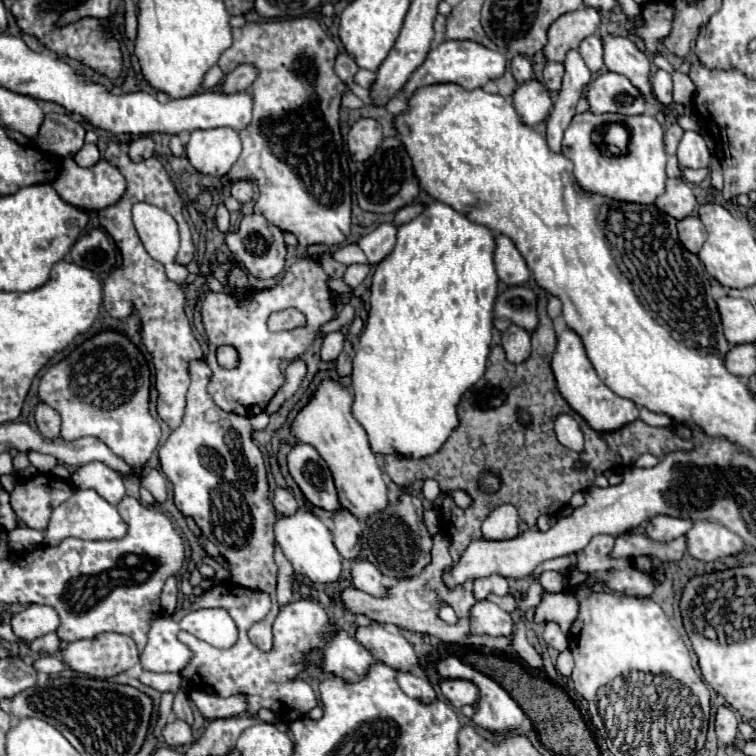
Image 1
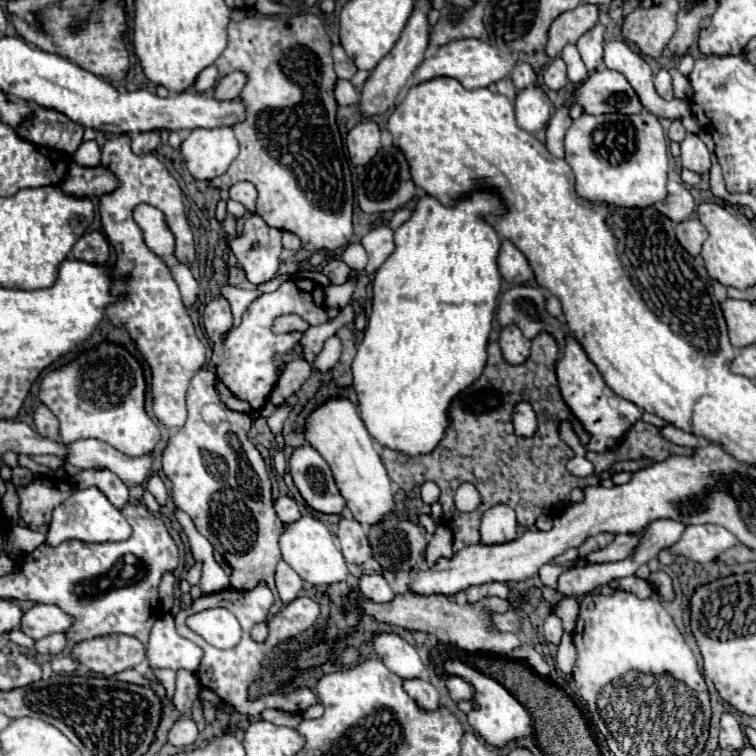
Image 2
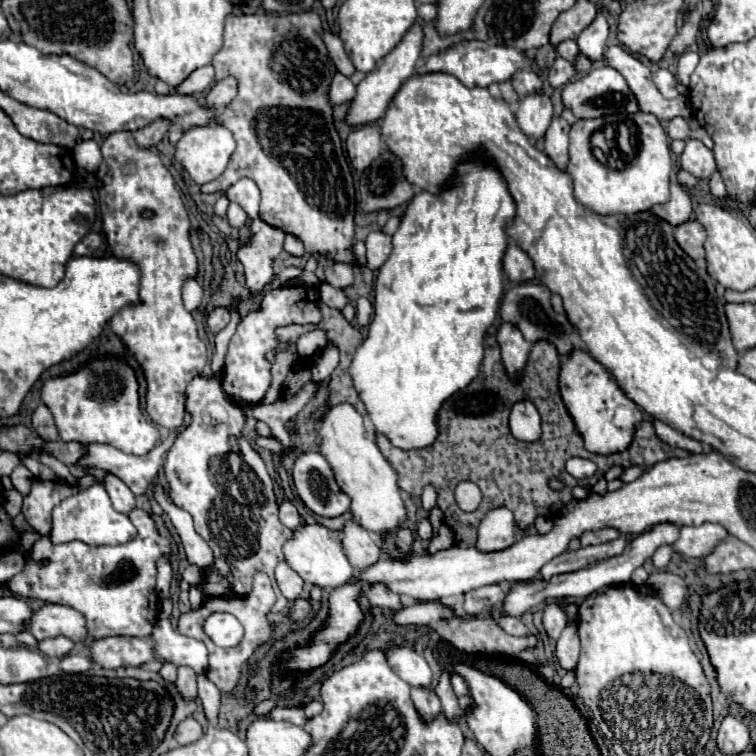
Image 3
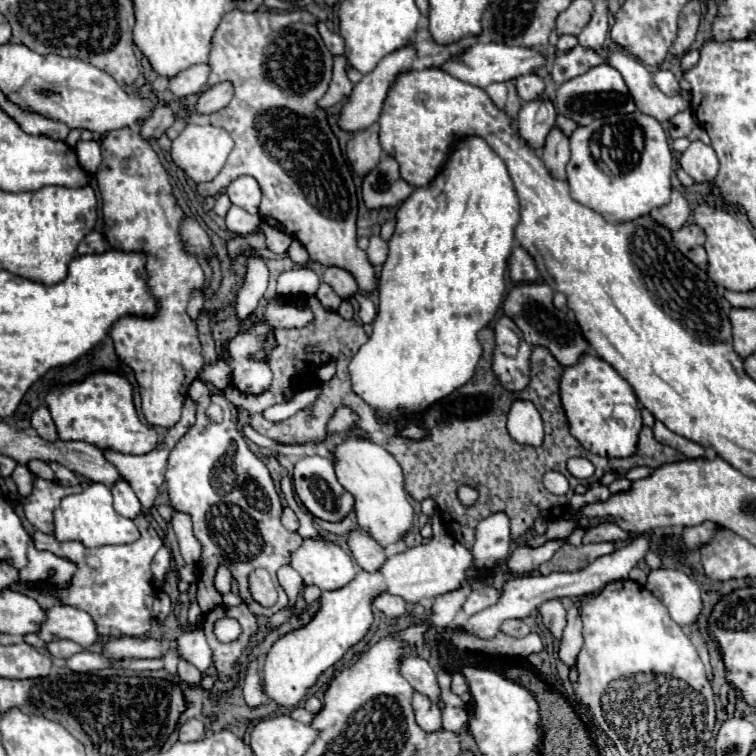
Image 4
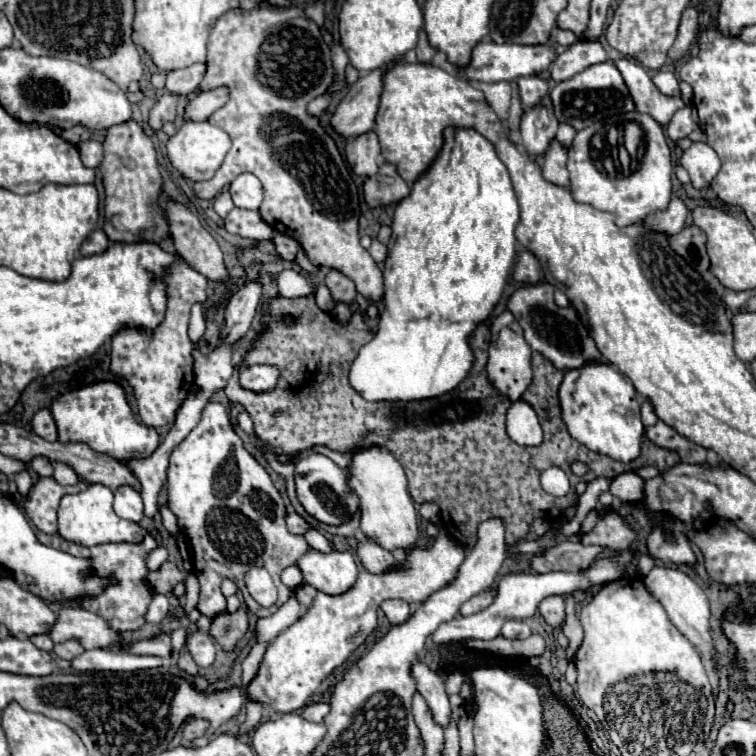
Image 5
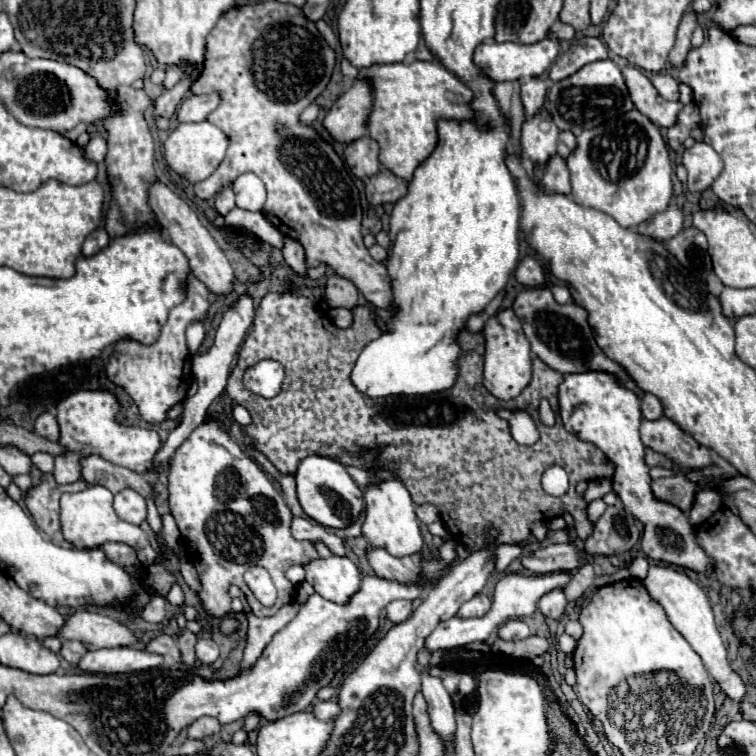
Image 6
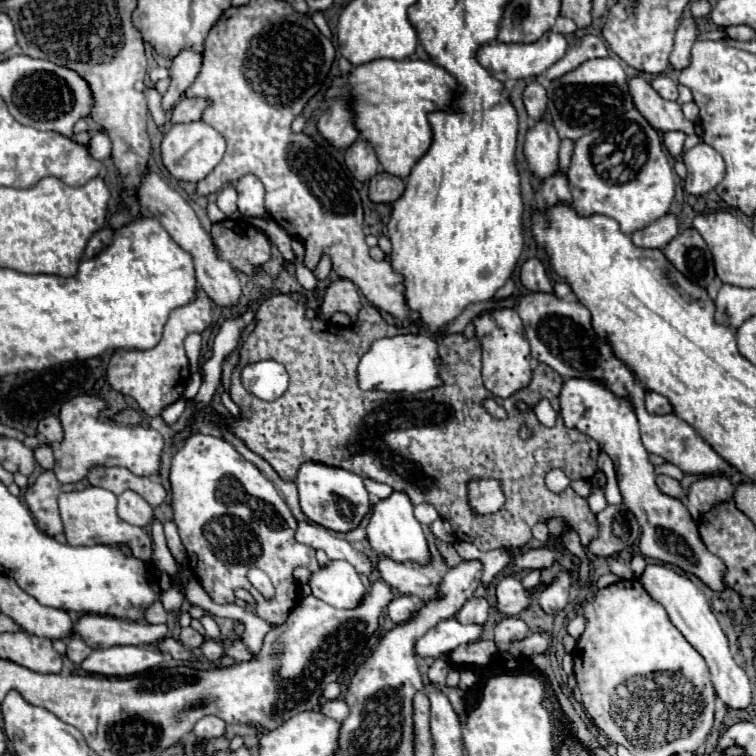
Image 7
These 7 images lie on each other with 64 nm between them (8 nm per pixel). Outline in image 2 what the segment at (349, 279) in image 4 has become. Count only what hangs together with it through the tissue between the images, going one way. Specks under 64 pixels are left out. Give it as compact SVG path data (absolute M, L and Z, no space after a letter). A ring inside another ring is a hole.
M332 260L332 262L328 262L328 264L324 266L322 272L332 280L332 284L344 284L346 278L348 278L350 268L348 268L344 262L340 262L340 260Z

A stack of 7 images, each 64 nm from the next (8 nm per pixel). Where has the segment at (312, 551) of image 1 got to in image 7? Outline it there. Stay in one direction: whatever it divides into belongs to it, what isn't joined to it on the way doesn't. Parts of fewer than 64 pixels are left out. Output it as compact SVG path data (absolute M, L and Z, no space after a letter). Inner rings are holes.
M332 560L312 572L308 584L316 598L334 608L356 608L366 592L356 568L344 560Z

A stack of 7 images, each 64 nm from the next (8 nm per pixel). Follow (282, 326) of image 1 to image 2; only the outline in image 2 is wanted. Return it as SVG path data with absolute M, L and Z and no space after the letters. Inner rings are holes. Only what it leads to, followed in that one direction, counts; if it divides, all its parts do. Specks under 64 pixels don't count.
M286 314L286 316L278 316L278 318L274 320L272 330L274 330L276 334L294 332L294 330L304 332L304 330L308 330L308 324L306 324L306 322L304 322L304 320L302 320L298 314Z

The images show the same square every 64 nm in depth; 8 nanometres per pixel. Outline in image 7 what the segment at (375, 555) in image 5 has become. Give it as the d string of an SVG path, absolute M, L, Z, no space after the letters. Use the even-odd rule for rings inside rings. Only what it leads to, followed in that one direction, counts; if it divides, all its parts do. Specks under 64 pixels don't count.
M380 556L376 570L386 584L392 584L392 588L400 588L400 592L408 592L408 596L418 596L422 600L428 600L428 596L436 596L436 588L416 568L394 562L388 556Z

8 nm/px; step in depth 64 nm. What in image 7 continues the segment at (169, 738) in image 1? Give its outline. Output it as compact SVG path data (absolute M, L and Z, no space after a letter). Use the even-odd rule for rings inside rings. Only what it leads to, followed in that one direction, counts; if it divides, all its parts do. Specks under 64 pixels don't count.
M204 716L202 720L196 722L194 726L194 734L198 738L216 738L216 736L222 736L226 730L226 724L224 720L220 720L218 716Z

